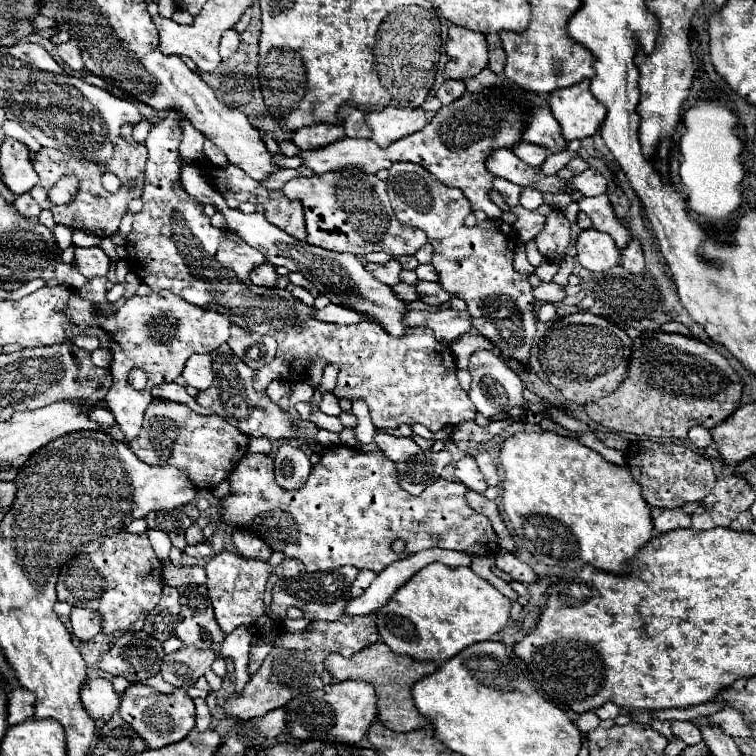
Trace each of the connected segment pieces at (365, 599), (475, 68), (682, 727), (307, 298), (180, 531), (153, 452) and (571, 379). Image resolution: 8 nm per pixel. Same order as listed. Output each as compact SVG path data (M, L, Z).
M431 548L431 550L421 550L409 558L397 560L389 564L375 580L373 584L365 590L363 596L351 598L345 614L349 616L361 616L361 614L371 614L385 606L389 598L405 584L411 576L415 576L423 566L431 562L441 562L445 566L457 568L457 566L469 566L471 556L463 552L453 552L453 550L443 550L443 548Z
M451 26L447 34L447 66L445 74L453 80L475 78L489 62L487 40L479 32Z
M671 720L671 730L675 732L677 738L681 738L687 744L697 744L701 742L701 732L697 726L693 726L691 722L679 722L679 720Z
M287 284L287 290L293 294L293 298L297 298L299 302L305 302L307 306L313 306L313 296L309 290L301 288L301 286L295 286L295 284Z
M171 510L171 512L151 512L147 518L149 528L155 530L163 530L169 538L171 543L176 548L184 551L187 542L185 540L185 530L193 524L189 516L183 514L183 524L181 524L181 510Z
M153 400L145 412L145 428L131 442L133 454L153 466L171 464L189 474L189 478L203 490L211 490L221 484L237 466L237 462L247 454L249 438L241 434L229 422L219 416L199 416L185 404Z
M589 312L559 318L539 340L539 362L549 382L573 404L587 404L605 398L625 380L629 370L631 338L617 324Z

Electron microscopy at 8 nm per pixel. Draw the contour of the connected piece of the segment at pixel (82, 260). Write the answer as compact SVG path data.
M99 246L97 248L75 248L75 264L77 264L77 270L85 278L105 276L111 266L109 258Z

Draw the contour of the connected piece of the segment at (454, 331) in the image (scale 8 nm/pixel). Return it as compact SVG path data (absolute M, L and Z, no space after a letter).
M410 310L403 317L409 327L429 327L435 332L435 338L441 342L449 342L471 330L471 318L467 312L441 310L441 312L419 312Z

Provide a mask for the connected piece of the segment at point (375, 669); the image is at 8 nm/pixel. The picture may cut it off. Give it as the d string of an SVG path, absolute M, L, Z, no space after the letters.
M375 642L373 646L353 654L351 658L343 658L341 654L329 654L325 660L325 666L329 668L329 672L333 674L335 680L363 680L367 684L371 684L377 692L377 708L379 708L379 720L383 722L383 726L387 726L389 730L395 732L409 732L409 730L417 730L417 728L425 728L429 726L429 718L425 718L413 702L411 696L411 688L417 680L433 674L439 666L435 662L415 662L409 656L401 656L391 652L391 648L383 642Z

